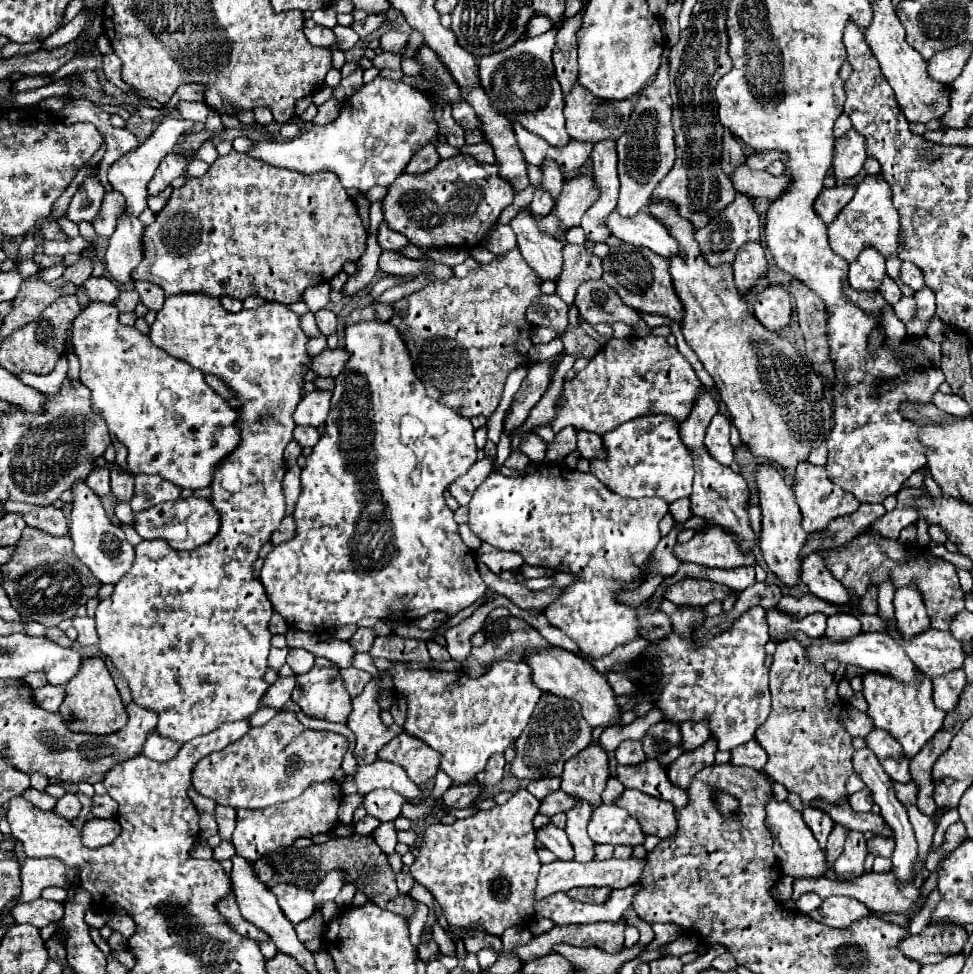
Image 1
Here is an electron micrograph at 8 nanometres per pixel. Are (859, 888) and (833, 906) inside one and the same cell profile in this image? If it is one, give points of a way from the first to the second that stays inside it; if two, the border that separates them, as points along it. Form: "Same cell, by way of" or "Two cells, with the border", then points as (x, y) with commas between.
Two cells, with the border (827, 897), (852, 897), (852, 899), (858, 899), (861, 903), (864, 903), (870, 910)

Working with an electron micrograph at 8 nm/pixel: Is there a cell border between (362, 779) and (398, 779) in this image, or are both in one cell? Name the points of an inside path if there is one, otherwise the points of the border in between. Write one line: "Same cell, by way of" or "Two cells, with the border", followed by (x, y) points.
Same cell, by way of (369, 776)

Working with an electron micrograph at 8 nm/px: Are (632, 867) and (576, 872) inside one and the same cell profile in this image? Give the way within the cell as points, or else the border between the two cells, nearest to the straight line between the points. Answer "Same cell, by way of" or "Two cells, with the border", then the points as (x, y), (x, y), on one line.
Same cell, by way of (604, 865)

